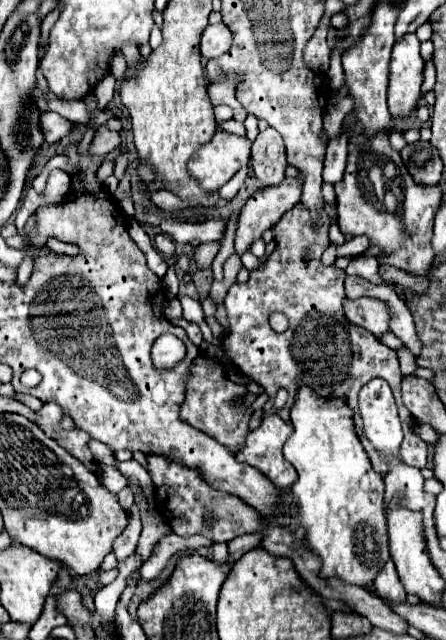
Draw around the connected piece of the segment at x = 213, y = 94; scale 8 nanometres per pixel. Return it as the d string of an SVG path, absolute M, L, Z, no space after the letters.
M232 75L226 77L224 81L210 83L208 85L208 97L210 97L210 103L226 103L226 105L230 105L232 111L234 111L234 121L244 121L248 113L244 111L244 107L240 107L238 99L234 97L236 83L238 81Z

